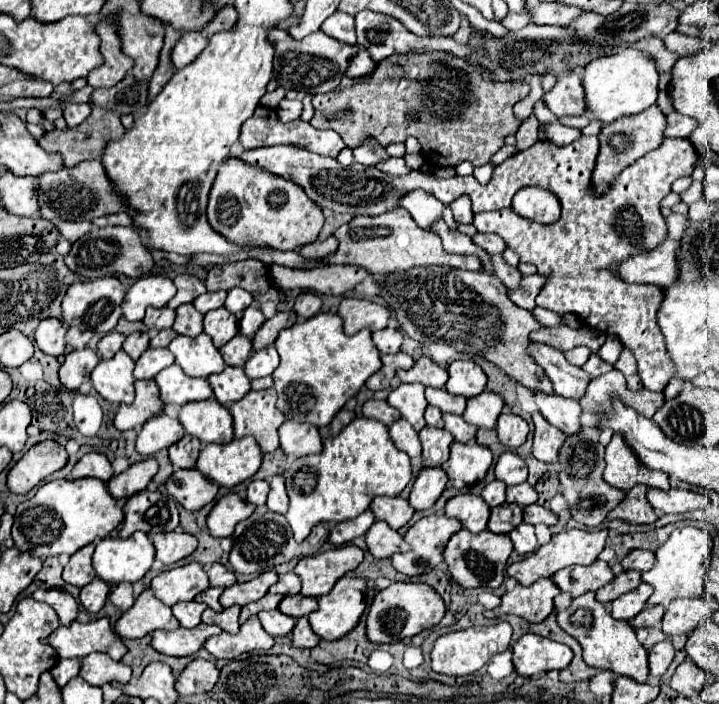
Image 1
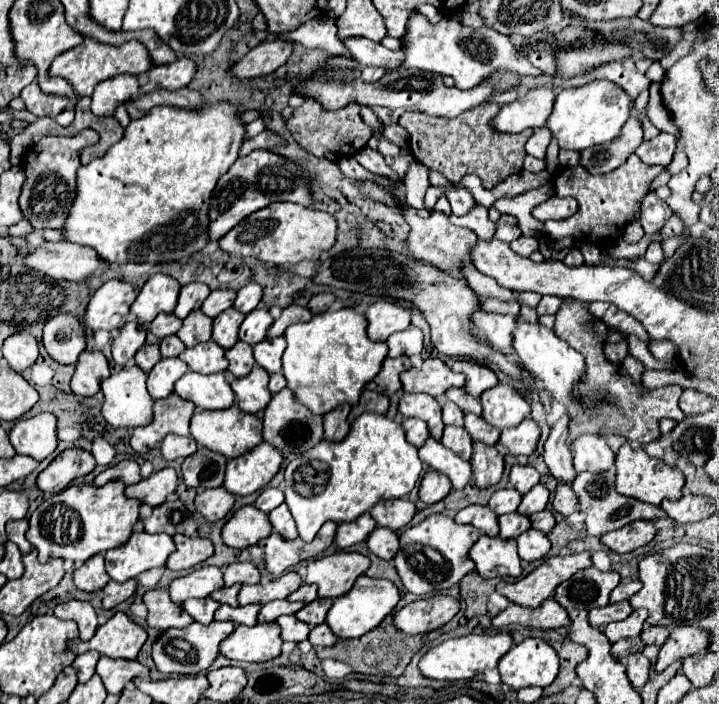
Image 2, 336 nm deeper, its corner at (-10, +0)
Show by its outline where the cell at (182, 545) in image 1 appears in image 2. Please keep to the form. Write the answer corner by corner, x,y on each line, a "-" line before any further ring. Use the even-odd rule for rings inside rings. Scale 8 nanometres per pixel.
174,534
174,542
176,542
176,550
168,556
168,562
166,562
170,570
192,568
204,562
206,558
210,558
214,552
214,546
208,538
186,538
186,536

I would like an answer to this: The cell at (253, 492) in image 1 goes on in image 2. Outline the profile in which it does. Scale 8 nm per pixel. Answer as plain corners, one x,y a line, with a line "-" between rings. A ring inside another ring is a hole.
266,486
264,490
262,490
262,494
258,496
258,500
254,502
254,506
258,508
258,510
262,510
262,512
272,512
276,506
280,506
284,502
284,492
280,490
280,488
270,488
270,486

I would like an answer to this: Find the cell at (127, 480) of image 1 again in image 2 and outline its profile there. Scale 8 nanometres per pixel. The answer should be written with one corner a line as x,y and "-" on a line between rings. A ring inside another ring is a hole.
164,468
140,480
138,484
126,486
126,496
136,498
148,506
160,506
166,500
166,496
176,490
176,484
178,484
176,470

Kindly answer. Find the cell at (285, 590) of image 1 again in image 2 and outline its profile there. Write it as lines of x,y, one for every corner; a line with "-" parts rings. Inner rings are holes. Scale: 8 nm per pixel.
302,584
302,588
298,588
296,592
292,592
288,596
288,600
300,600
304,604
308,604
308,602
312,602
316,598
318,598
318,594
316,594
316,586
314,584

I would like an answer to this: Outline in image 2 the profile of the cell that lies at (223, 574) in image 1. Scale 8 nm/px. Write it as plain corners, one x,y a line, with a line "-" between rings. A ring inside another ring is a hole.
236,562
224,570
224,584
226,586
258,584
258,582
260,582
260,572
256,570
256,566
252,562

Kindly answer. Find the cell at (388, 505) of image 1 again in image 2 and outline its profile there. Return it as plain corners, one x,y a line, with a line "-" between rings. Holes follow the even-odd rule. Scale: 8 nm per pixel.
398,498
398,500
386,500
378,502
370,514
376,520
378,526
386,526
390,530
400,530
410,524
414,516
414,504
408,498

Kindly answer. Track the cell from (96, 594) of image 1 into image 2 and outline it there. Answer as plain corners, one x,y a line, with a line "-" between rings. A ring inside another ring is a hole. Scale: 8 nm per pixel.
110,580
110,582
104,586
104,590
102,590
102,594
104,594
102,606
104,606
106,610
110,610
110,608
118,606
120,602
124,602
126,598
130,598
130,596
134,594
134,590
136,590
136,580
126,580
126,582
122,582
122,584

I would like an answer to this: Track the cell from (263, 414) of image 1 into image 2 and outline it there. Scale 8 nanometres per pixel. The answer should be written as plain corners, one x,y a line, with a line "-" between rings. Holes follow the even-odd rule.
284,388
280,392
276,392
270,400
270,404
264,410
264,418
262,418
262,438
272,444
274,448
278,448
280,452
294,452
294,454
302,454
310,448
314,448
320,440
322,440
322,416
312,414
304,404
296,402
292,398
292,390

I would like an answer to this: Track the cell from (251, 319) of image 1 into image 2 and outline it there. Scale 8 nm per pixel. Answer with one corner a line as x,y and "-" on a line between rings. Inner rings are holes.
256,308
250,314
246,314
246,320
240,326
240,340
254,346
258,342
262,342
266,338
266,330
272,324
272,316
268,312
268,308

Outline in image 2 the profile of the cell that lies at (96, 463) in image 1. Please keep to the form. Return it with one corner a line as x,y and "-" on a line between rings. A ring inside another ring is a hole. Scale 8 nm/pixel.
122,460
116,466
106,468
94,478
94,486
104,486
110,480
122,480
124,484
136,484
142,480
140,466
134,460

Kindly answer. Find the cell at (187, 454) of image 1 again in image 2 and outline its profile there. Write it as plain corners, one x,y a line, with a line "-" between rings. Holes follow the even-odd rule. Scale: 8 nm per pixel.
200,446
192,456
188,456
182,462
182,476
184,482
190,488
204,490
204,488
216,488
224,482
224,468
226,458
218,452
212,452
204,446

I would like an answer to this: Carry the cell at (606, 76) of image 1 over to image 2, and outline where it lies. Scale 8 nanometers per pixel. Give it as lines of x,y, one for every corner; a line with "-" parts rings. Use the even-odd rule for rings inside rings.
592,80
584,86
564,88
554,102
554,110
548,118
548,128
552,136
558,138
560,148
566,150
584,150
588,146
596,146
608,140
614,140
626,120
630,118
632,98
610,80

